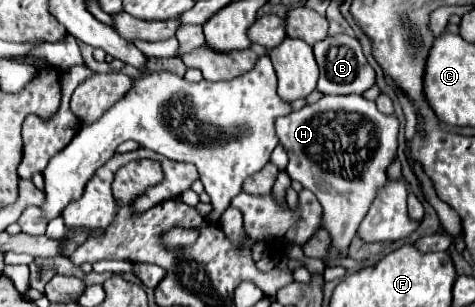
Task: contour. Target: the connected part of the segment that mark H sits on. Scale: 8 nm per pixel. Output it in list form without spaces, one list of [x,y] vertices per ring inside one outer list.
[[[324,95],[300,111],[280,117],[276,133],[294,161],[286,167],[290,179],[310,189],[324,209],[324,227],[332,235],[328,259],[342,257],[374,199],[374,189],[386,181],[386,169],[396,159],[398,119],[380,113],[376,103],[362,95]]]

